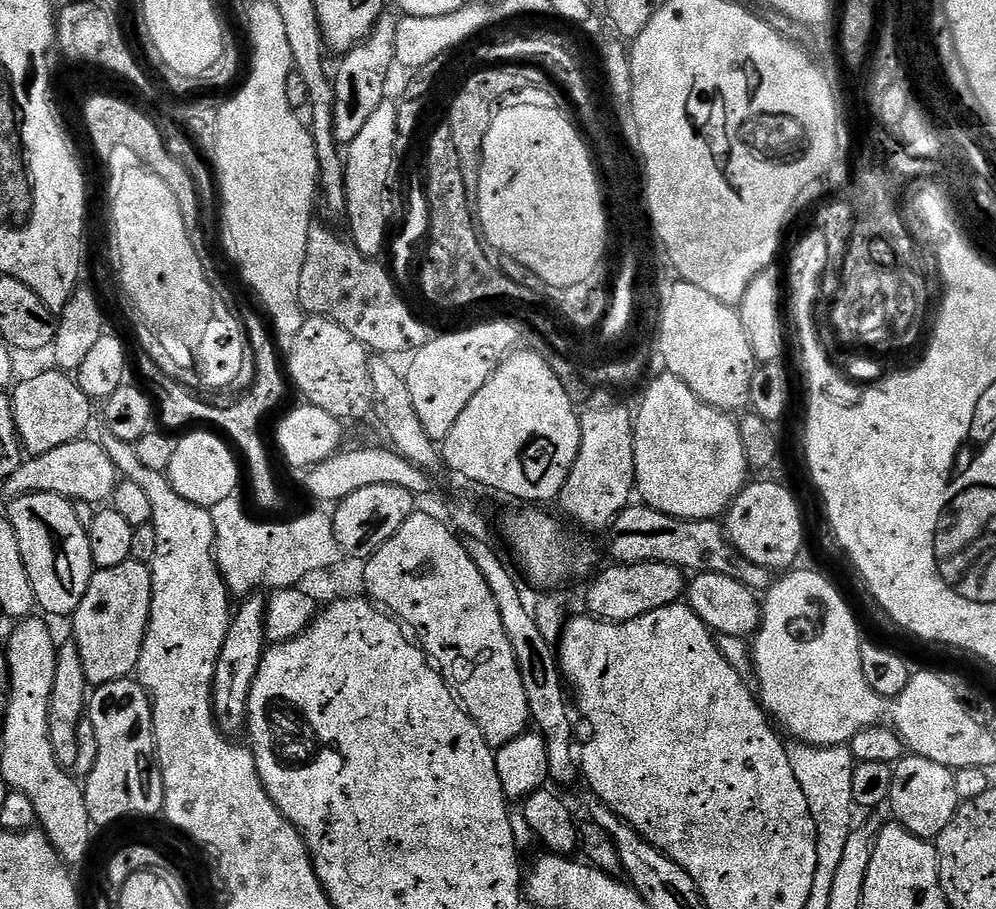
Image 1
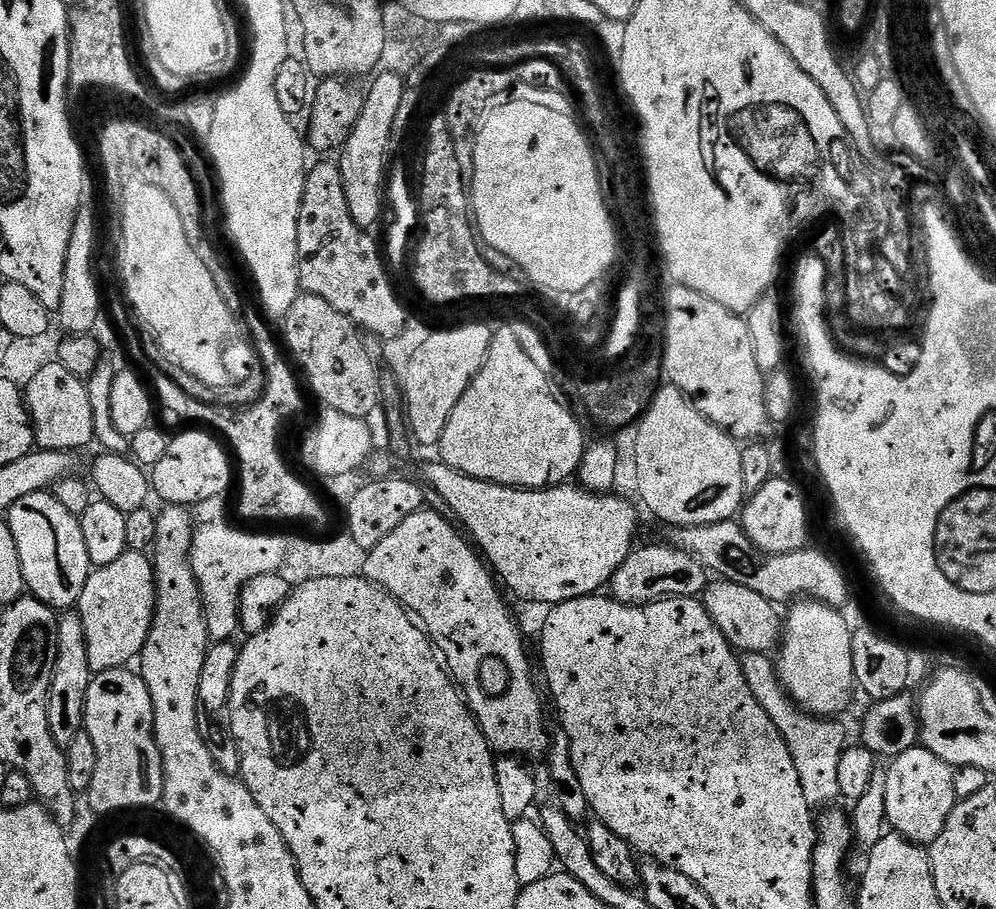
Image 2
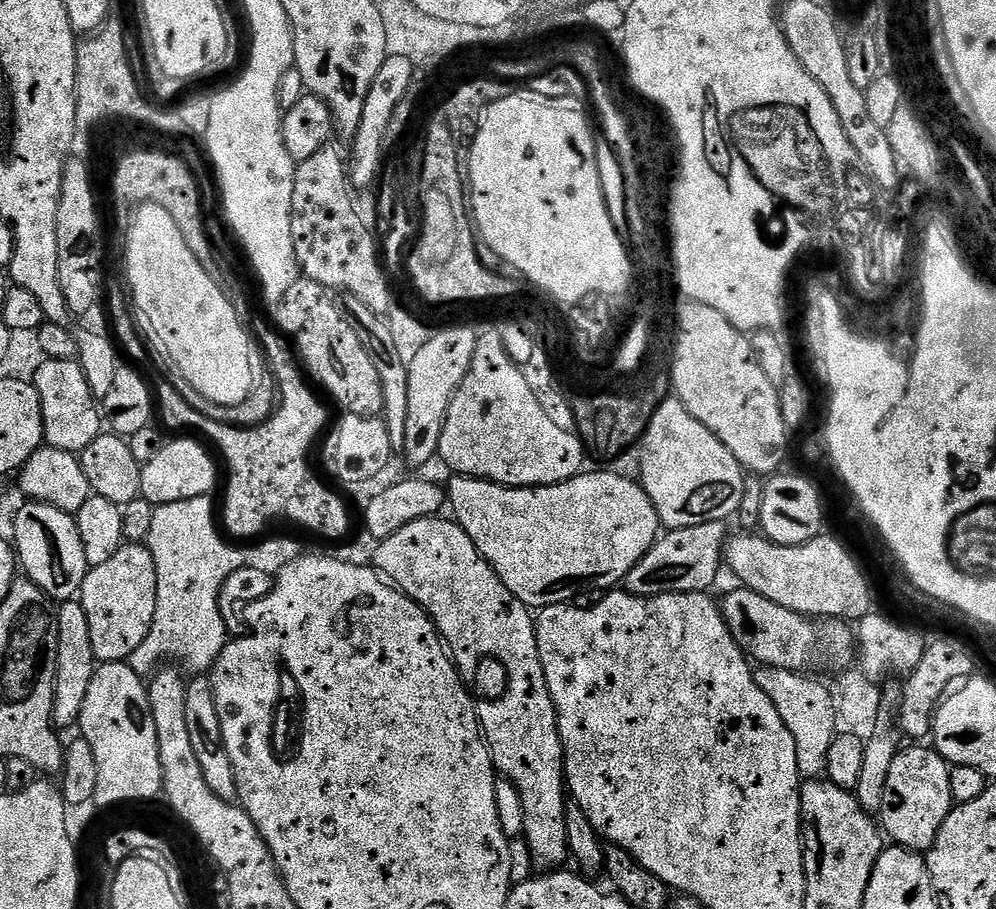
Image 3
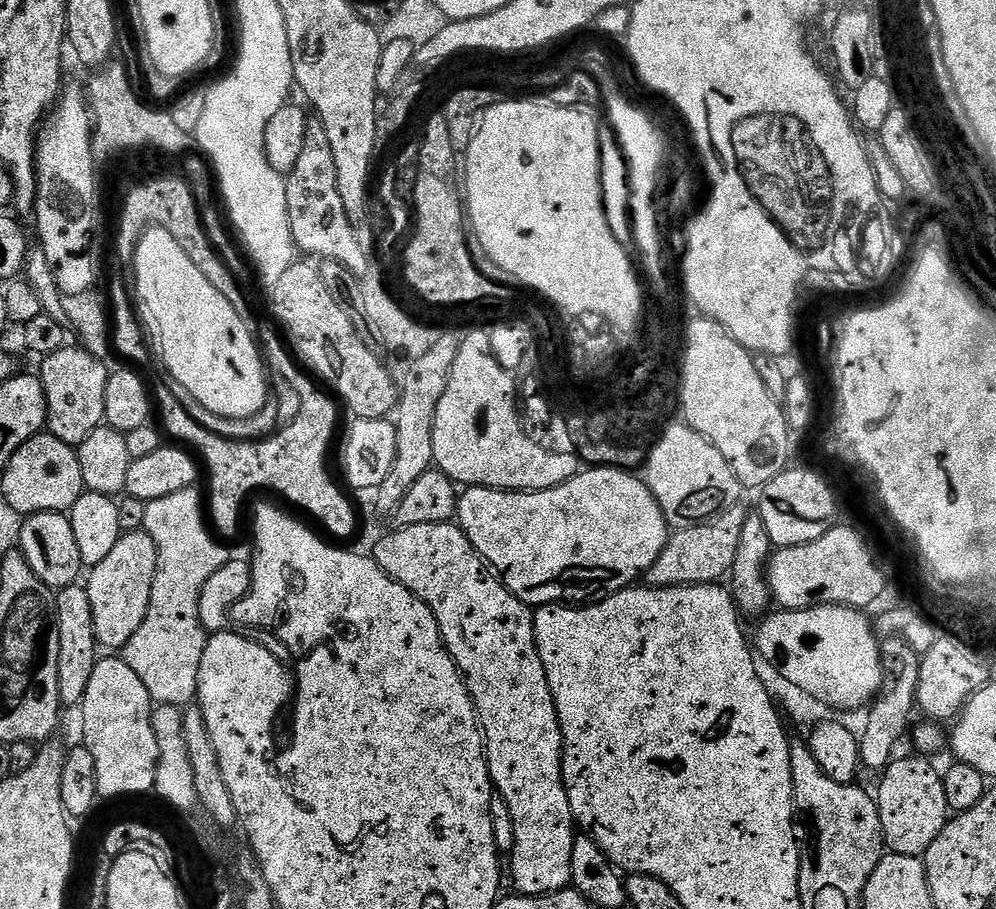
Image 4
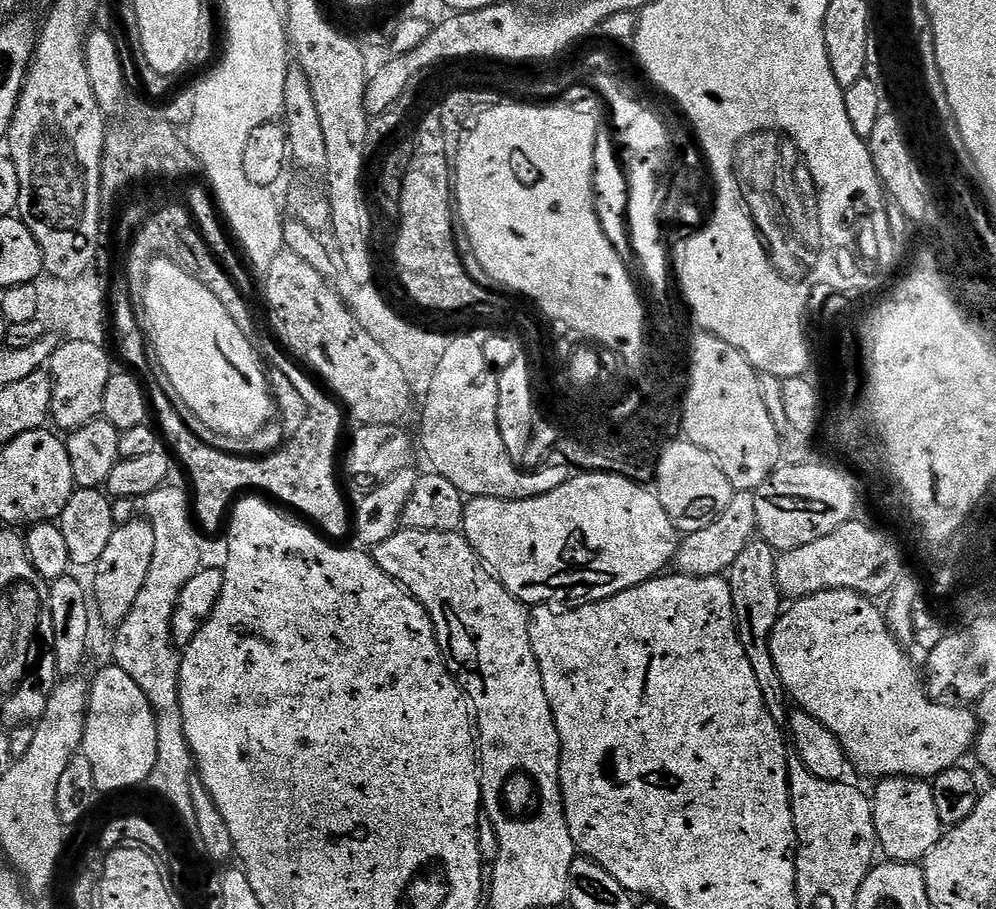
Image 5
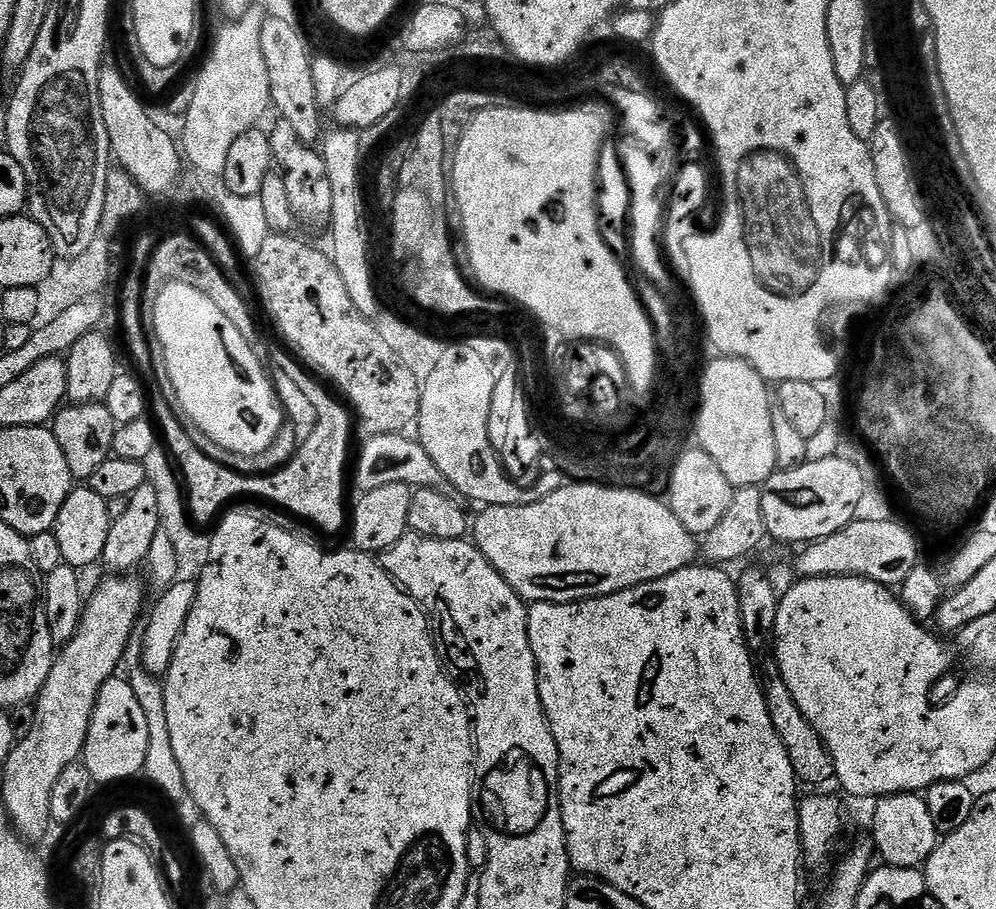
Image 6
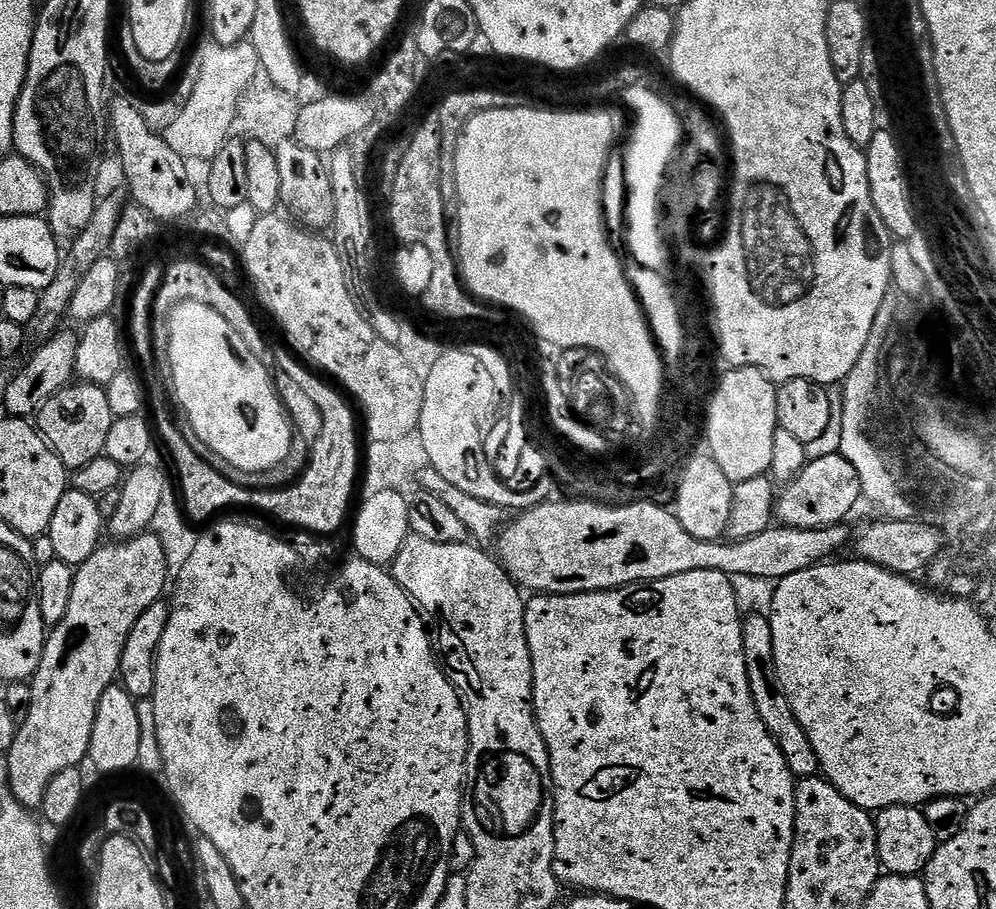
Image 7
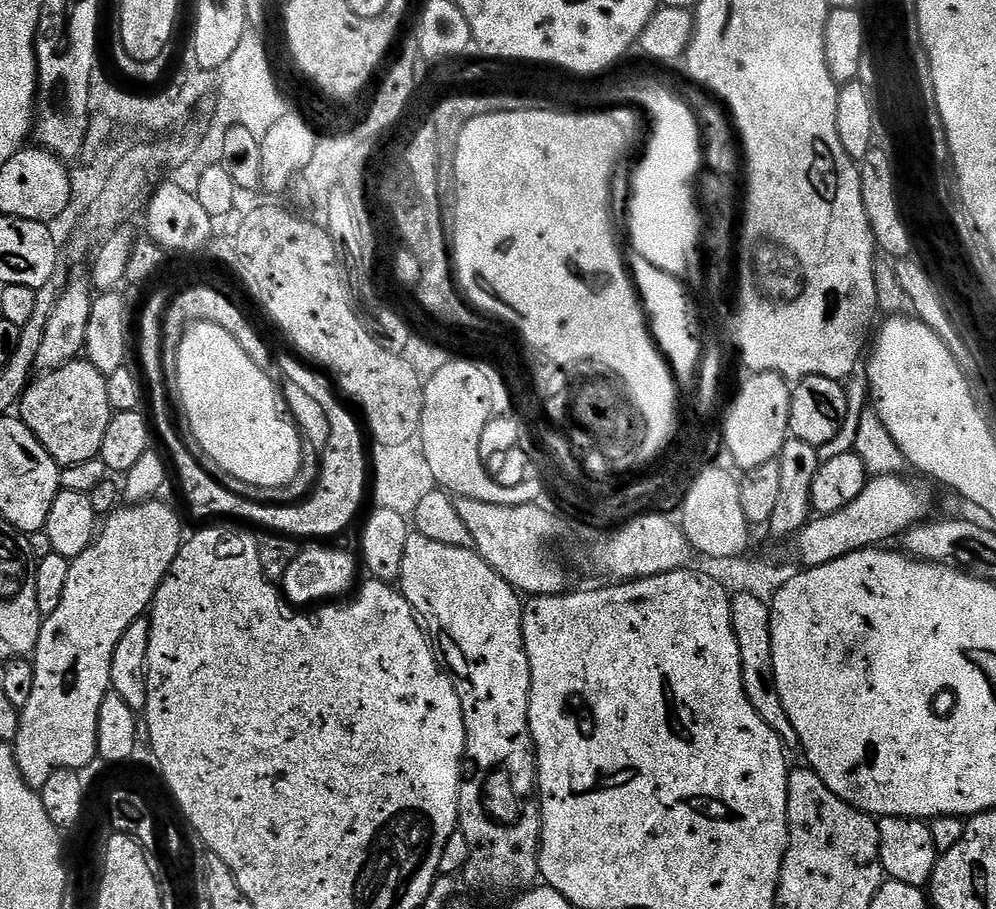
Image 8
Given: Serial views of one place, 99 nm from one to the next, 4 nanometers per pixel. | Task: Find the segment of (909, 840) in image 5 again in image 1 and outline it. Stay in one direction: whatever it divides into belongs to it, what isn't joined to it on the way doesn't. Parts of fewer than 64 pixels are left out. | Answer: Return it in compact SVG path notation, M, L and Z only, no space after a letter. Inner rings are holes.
M915 754L905 755L892 769L892 789L888 804L894 815L895 823L902 825L910 834L923 840L935 841L950 826L950 818L961 806L958 789L954 786L955 771L944 764L930 762Z

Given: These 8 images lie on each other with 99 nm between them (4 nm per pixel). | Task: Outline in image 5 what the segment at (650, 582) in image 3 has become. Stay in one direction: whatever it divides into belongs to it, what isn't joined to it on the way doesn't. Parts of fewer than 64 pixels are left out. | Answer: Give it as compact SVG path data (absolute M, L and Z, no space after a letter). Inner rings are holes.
M735 491L730 506L706 530L687 533L681 539L681 544L677 548L675 563L683 575L712 577L723 575L729 571L740 552L757 535L755 496L755 493L750 491Z

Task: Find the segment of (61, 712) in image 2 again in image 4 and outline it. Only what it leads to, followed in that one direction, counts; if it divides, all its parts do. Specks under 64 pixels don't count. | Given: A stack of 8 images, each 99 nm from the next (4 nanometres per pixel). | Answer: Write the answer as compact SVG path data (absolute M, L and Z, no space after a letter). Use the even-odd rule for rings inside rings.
M79 583L61 588L55 593L58 622L58 694L65 709L83 705L86 686L98 659L98 645L94 630L94 614L90 611L90 594Z

